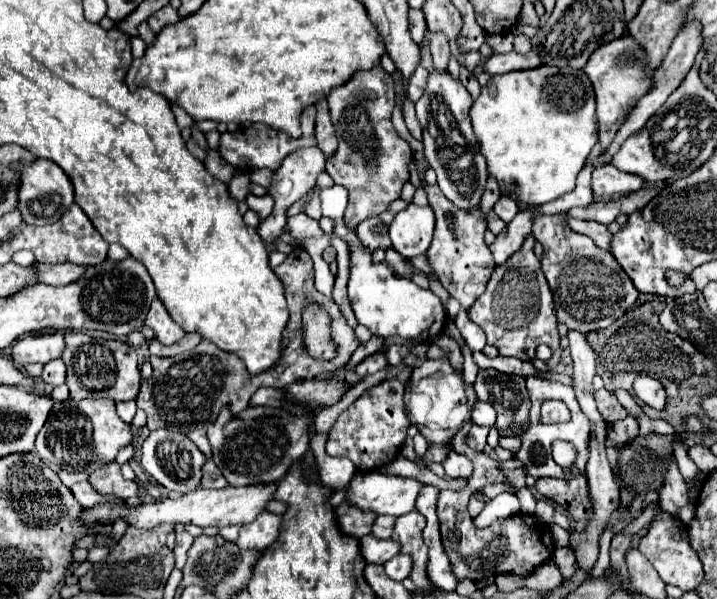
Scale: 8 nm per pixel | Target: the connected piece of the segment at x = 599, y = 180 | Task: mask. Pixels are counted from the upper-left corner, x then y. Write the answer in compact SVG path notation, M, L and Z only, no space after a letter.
M604 164L592 172L592 192L600 198L612 198L616 194L628 194L640 190L644 180L640 176L620 172L612 164Z

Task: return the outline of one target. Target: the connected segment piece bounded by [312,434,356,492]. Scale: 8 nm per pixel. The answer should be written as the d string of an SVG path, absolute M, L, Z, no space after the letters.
M316 434L312 440L312 452L314 452L316 464L318 464L318 474L320 474L322 486L338 492L348 486L350 478L356 474L356 466L348 460L330 458L324 450L324 444L326 444L326 436Z

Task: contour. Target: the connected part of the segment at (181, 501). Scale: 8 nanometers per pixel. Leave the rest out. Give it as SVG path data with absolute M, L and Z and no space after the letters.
M276 482L270 484L262 484L262 486L224 486L220 490L206 490L206 488L198 488L192 490L190 494L184 494L178 500L158 500L158 502L150 502L150 504L142 504L140 508L126 508L124 502L118 504L96 504L88 510L82 512L82 520L86 526L90 526L90 532L94 532L96 522L104 520L104 522L114 522L116 518L126 518L130 526L136 528L154 528L162 522L172 522L172 524L196 524L196 526L232 526L232 524L248 524L252 522L260 512L266 510L268 502L274 498L274 490L276 490Z

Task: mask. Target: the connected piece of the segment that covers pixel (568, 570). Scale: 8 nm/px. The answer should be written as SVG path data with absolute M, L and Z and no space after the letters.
M556 548L554 554L558 554L558 568L562 572L564 578L570 578L576 570L576 558L574 552L570 552L568 548Z

